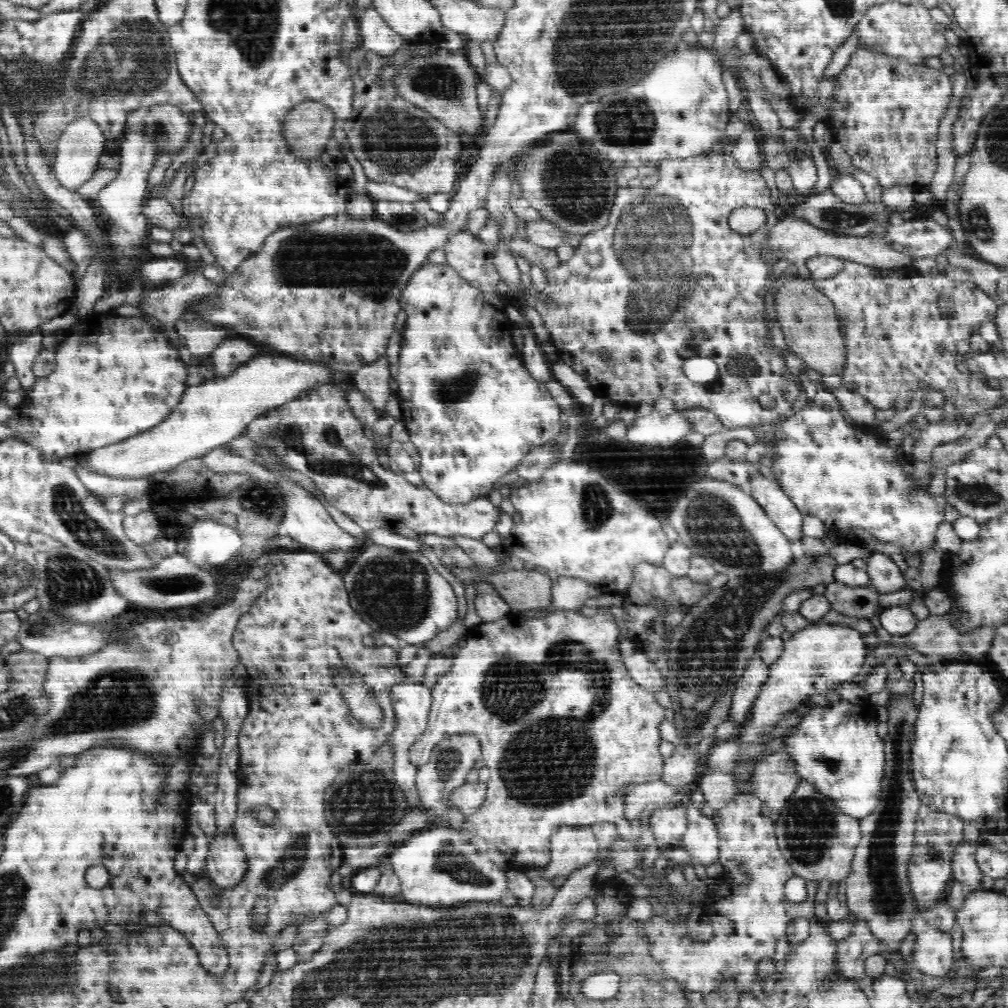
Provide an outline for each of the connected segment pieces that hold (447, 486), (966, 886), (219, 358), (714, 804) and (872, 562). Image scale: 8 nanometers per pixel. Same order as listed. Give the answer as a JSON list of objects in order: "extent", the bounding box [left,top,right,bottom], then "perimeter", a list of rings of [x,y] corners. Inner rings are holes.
[{"extent":[396,262,563,503],"perimeter":[[[447,262],[444,264],[424,263],[410,277],[406,288],[401,292],[400,302],[401,309],[407,314],[407,321],[401,335],[402,345],[399,351],[399,370],[396,377],[399,386],[396,394],[401,406],[400,420],[403,420],[406,424],[406,430],[410,432],[412,444],[420,452],[419,470],[423,484],[434,491],[438,498],[448,503],[466,503],[476,497],[488,496],[492,484],[496,483],[499,477],[509,477],[510,472],[514,472],[521,465],[520,462],[532,448],[555,441],[556,436],[560,433],[562,419],[560,414],[563,410],[552,398],[550,392],[546,390],[546,384],[540,384],[538,380],[534,380],[528,374],[528,370],[524,368],[524,364],[520,360],[520,352],[514,348],[514,342],[512,342],[512,336],[510,336],[514,325],[506,316],[505,311],[486,302],[481,288],[477,284],[462,278]]]},{"extent":[951,837,985,894],"perimeter":[[[980,837],[978,843],[964,840],[954,851],[951,860],[951,869],[955,880],[961,882],[965,894],[976,892],[976,888],[982,889],[983,872],[976,860],[976,850],[980,844],[985,843],[984,837]]]},{"extent":[211,340,263,379],"perimeter":[[[226,340],[222,342],[213,353],[211,353],[211,362],[213,362],[213,374],[217,378],[223,379],[230,376],[240,365],[252,360],[258,356],[256,352],[263,350],[255,342],[250,340]]]},{"extent":[699,768,736,812],"perimeter":[[[706,768],[699,780],[699,787],[703,790],[705,802],[714,809],[714,812],[725,808],[727,804],[736,796],[736,786],[734,777],[726,777],[718,769],[710,770]]]},{"extent":[866,552,907,595],"perimeter":[[[873,552],[866,558],[866,571],[870,587],[874,588],[880,595],[907,587],[907,579],[886,554]]]}]

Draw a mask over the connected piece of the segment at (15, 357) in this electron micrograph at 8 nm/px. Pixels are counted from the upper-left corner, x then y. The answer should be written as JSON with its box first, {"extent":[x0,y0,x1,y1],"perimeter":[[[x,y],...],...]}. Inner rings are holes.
{"extent":[9,328,44,392],"perimeter":[[[38,328],[26,333],[21,340],[17,340],[11,347],[9,358],[15,366],[16,378],[18,378],[24,392],[30,391],[36,382],[36,377],[32,373],[32,364],[34,364],[38,353],[43,349],[43,337],[44,335]]]}

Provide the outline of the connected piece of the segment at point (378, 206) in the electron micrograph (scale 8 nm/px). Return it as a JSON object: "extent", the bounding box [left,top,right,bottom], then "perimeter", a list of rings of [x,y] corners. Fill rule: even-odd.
{"extent":[374,200,426,234],"perimeter":[[[376,200],[374,203],[376,217],[404,234],[426,228],[426,218],[413,203],[390,200]]]}

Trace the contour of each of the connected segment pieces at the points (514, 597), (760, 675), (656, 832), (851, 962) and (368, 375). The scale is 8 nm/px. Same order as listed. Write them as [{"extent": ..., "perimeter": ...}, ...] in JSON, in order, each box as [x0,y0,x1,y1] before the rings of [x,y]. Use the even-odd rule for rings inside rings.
[{"extent":[481,570,553,615],"perimeter":[[[513,570],[504,572],[481,581],[489,582],[498,591],[511,609],[511,615],[523,615],[530,610],[548,610],[552,606],[553,582],[546,573],[536,570]]]},{"extent":[729,644,770,726],"perimeter":[[[759,644],[756,646],[756,651],[752,654],[750,663],[746,666],[745,674],[743,678],[738,681],[736,685],[732,706],[729,710],[730,718],[733,718],[737,726],[741,726],[743,722],[746,722],[747,714],[750,712],[750,707],[754,706],[754,700],[758,698],[758,692],[762,688],[763,682],[766,682],[769,676],[770,668],[762,661],[759,650],[757,650]]]},{"extent":[648,802,687,848],"perimeter":[[[685,802],[657,809],[648,820],[655,844],[660,848],[682,847],[687,820]]]},{"extent":[838,920,882,978],"perimeter":[[[856,920],[850,934],[838,941],[838,973],[848,978],[864,978],[864,962],[868,956],[880,953],[882,942],[871,933],[866,921]]]},{"extent":[351,355,394,419],"perimeter":[[[385,355],[374,364],[362,366],[351,379],[353,387],[369,400],[380,419],[386,416],[386,402],[394,395],[394,391],[390,389],[390,378],[388,359]]]}]

